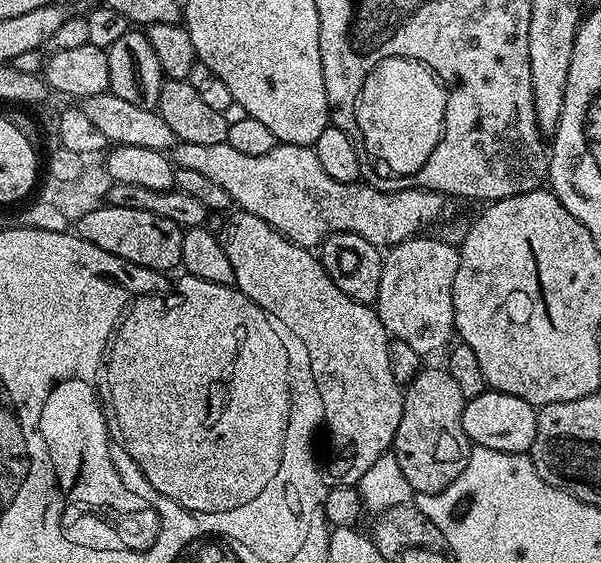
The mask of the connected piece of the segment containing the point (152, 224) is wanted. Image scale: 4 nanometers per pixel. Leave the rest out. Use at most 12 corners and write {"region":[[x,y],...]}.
{"region":[[100,204],[77,235],[145,270],[181,266],[183,228]]}

